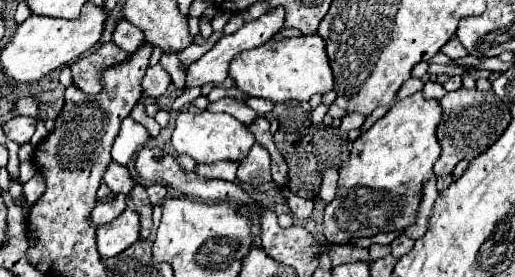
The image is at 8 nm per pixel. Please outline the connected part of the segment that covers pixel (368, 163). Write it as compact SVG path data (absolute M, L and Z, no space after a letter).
M417 92L393 102L391 110L351 144L349 160L339 166L337 190L343 190L343 194L337 194L323 212L323 236L329 244L405 230L415 222L423 180L433 174L433 162L441 156L441 146L435 138L439 120L439 102L425 100Z

